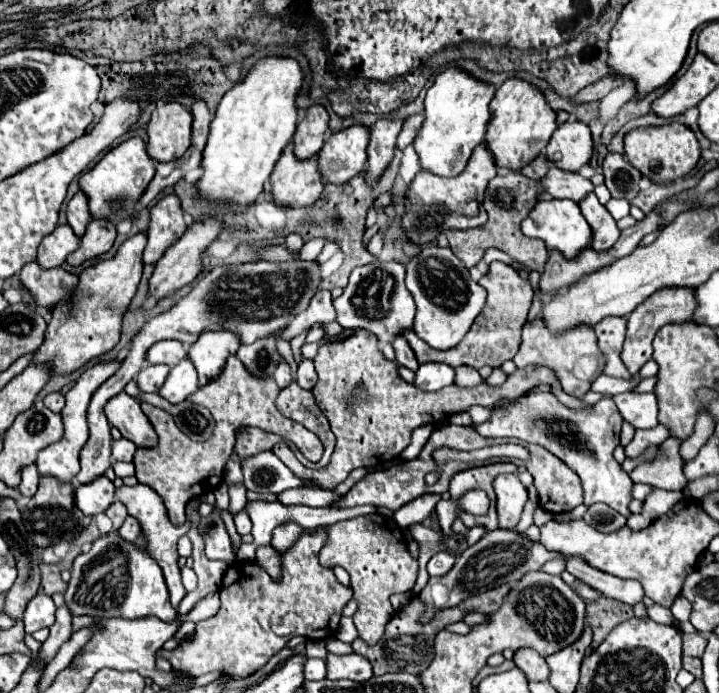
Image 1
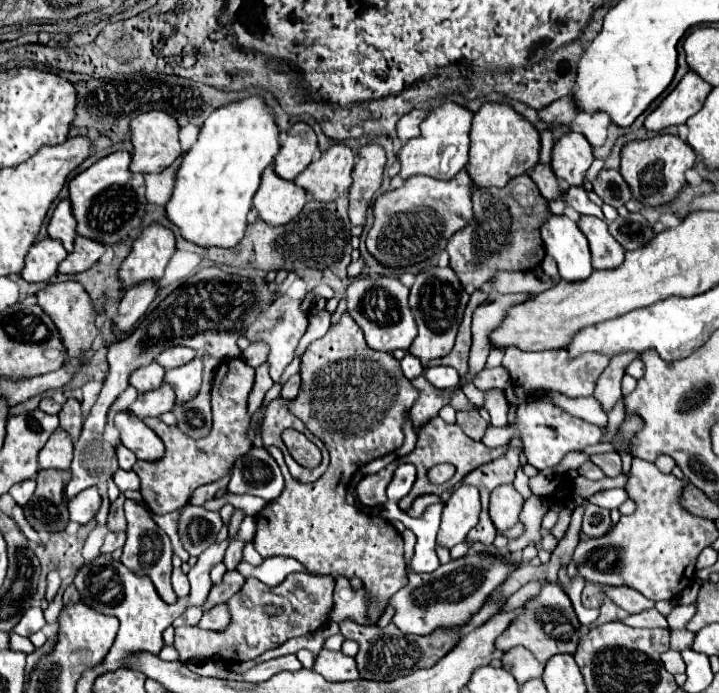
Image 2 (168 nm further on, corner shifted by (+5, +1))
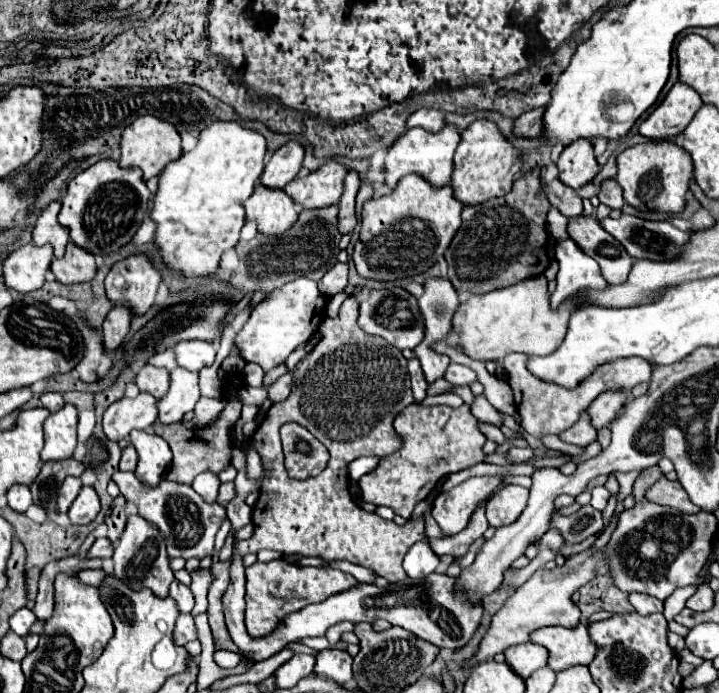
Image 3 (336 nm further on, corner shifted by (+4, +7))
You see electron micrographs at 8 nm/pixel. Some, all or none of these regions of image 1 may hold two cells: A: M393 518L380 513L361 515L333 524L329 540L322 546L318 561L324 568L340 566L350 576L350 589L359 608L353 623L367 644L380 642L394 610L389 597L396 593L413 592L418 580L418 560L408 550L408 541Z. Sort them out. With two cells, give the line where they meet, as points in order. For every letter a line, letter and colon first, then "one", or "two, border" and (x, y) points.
A: one

